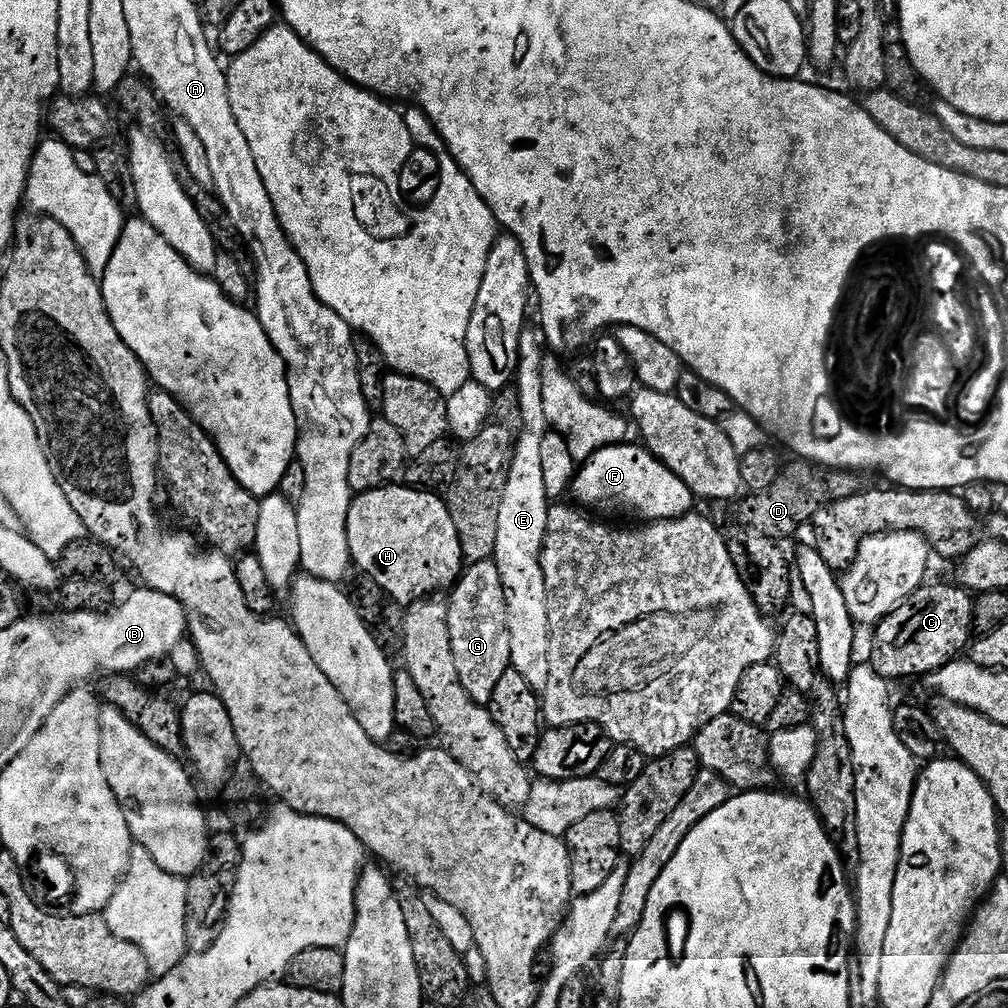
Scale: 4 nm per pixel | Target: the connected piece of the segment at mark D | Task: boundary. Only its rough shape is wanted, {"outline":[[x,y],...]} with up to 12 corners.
{"outline":[[800,460],[766,490],[745,495],[735,519],[790,539],[820,508],[870,484],[854,470]]}

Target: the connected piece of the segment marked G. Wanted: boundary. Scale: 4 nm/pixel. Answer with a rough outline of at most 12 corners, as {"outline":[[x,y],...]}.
{"outline":[[493,559],[447,597],[450,647],[474,703],[512,666],[505,588]]}

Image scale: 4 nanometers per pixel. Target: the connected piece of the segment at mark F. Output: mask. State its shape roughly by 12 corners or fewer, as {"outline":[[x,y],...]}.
{"outline":[[639,443],[611,444],[570,487],[640,522],[693,511],[686,482]]}

